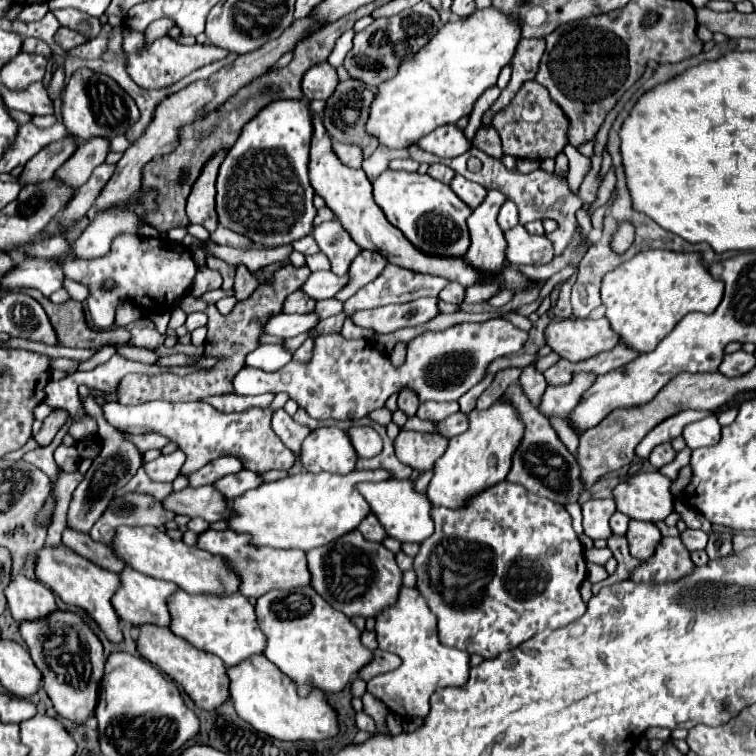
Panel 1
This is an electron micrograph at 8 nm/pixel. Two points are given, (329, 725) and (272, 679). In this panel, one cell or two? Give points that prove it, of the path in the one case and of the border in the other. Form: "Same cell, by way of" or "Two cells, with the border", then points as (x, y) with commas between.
Same cell, by way of (290, 713)

